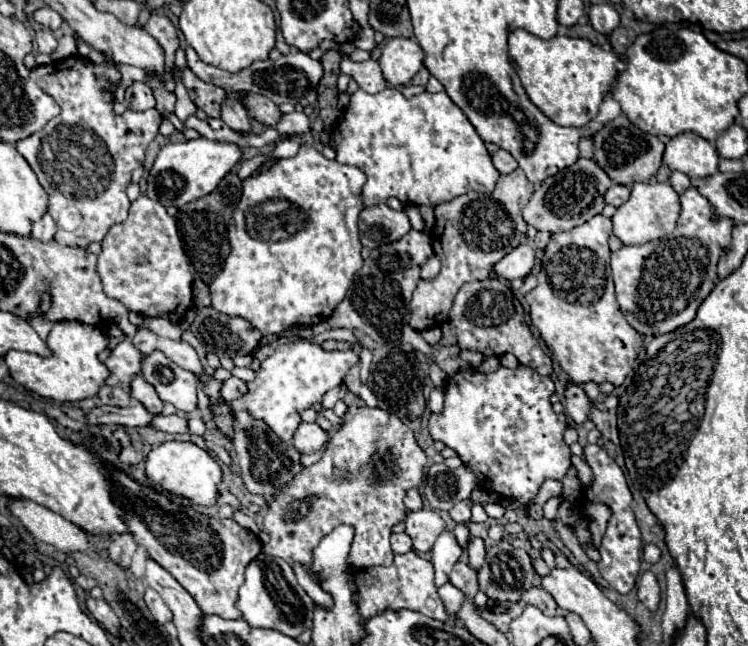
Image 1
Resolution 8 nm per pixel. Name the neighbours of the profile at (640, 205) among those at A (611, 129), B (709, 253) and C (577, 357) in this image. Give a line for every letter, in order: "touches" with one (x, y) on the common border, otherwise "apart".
A: touches (642, 181)
B: touches (661, 237)
C: touches (612, 226)

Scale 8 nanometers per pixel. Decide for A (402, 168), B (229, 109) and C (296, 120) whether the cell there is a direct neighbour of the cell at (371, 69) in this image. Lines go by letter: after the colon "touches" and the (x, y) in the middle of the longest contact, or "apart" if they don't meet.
A: touches (373, 93)
B: apart
C: apart

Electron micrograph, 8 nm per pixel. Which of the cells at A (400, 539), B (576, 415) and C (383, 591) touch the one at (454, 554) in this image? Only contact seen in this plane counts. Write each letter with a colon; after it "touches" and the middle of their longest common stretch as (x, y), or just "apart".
A: apart
B: apart
C: touches (434, 571)

